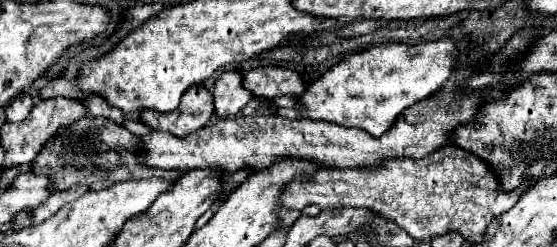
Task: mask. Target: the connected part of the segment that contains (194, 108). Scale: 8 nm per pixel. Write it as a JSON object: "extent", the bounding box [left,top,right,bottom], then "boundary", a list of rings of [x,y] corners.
{"extent":[141,85,213,137],"boundary":[[[195,85],[183,94],[175,111],[157,113],[145,109],[141,111],[141,121],[157,131],[167,131],[175,137],[187,137],[189,133],[205,127],[213,111],[213,95],[209,93],[209,89]]]}

